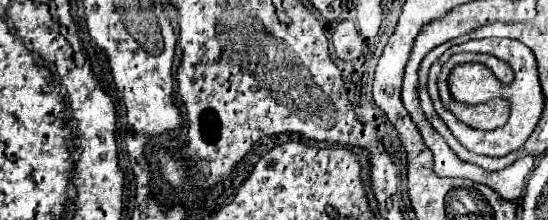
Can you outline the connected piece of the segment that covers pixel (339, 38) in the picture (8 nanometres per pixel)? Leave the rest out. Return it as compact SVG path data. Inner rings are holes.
M341 21L337 25L337 29L333 31L333 47L339 59L343 61L353 61L361 55L361 47L363 47L363 39L355 27L353 21Z

